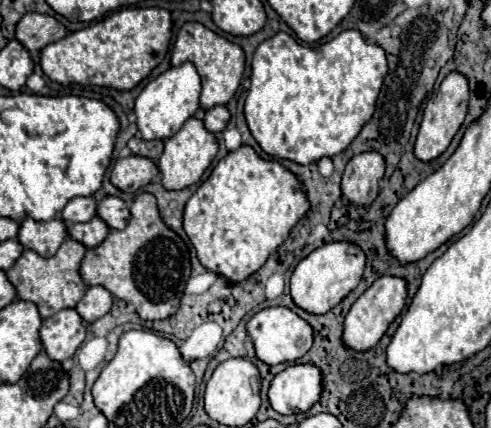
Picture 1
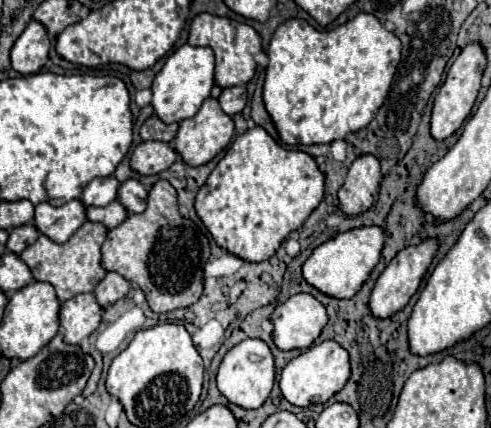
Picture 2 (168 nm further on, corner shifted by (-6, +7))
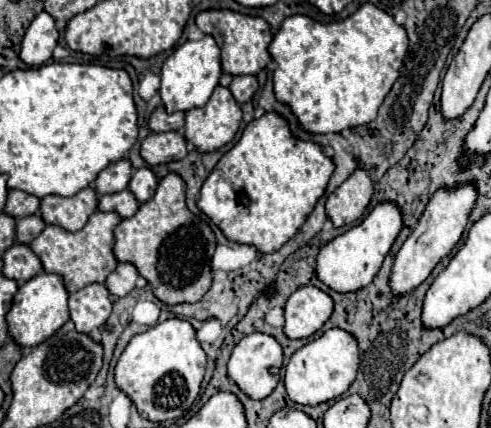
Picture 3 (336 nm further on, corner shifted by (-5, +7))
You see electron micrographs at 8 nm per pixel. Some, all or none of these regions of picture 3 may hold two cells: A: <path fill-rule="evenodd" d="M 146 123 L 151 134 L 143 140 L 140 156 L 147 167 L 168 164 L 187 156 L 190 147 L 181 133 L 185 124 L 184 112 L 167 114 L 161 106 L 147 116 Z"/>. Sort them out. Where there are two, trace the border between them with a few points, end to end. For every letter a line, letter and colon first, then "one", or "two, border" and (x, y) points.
A: two, border (180, 132), (169, 130), (151, 133)

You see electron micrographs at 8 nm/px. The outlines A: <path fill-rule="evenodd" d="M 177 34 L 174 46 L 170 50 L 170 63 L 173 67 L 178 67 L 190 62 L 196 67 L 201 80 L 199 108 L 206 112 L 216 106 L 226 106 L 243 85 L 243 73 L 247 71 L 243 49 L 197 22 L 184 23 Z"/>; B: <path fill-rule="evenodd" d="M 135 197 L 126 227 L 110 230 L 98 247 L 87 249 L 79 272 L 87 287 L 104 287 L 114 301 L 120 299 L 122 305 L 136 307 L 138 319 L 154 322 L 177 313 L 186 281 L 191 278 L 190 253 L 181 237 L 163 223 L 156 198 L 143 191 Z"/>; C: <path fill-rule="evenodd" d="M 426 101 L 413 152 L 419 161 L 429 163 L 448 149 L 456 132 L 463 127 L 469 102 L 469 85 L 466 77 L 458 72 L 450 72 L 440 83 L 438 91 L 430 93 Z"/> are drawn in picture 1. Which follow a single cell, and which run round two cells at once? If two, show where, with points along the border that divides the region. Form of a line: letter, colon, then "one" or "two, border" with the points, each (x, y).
A: one
B: one
C: one

